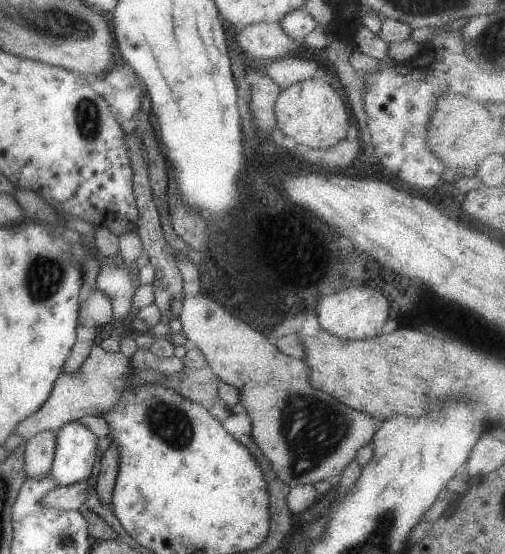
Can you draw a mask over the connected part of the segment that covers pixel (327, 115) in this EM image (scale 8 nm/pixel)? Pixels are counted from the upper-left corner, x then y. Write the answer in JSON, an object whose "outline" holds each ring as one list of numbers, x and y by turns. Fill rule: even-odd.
{"outline":[[319,73,312,79,296,82,281,90,274,104,274,114,277,127,286,136,292,136,297,144,326,150,348,136,348,118,352,111,346,98,334,90,323,73]]}

